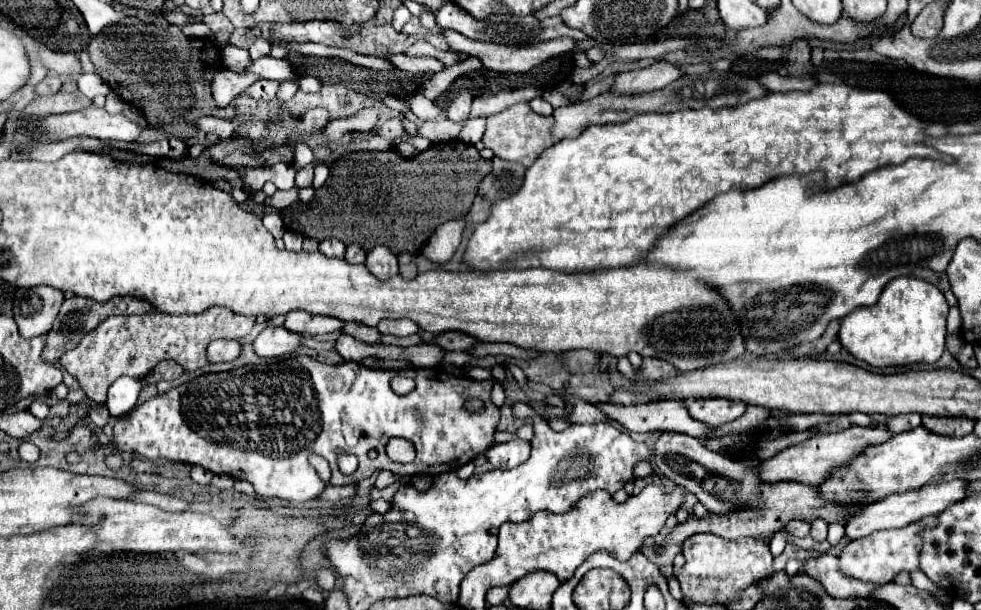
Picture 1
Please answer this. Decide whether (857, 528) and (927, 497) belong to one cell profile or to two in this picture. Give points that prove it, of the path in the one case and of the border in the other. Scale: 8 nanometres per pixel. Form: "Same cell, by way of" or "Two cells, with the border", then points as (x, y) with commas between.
Same cell, by way of (898, 519)

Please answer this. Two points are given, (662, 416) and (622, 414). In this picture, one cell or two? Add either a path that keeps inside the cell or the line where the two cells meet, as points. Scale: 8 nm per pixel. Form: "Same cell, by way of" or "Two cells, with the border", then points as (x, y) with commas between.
Same cell, by way of (651, 413)

